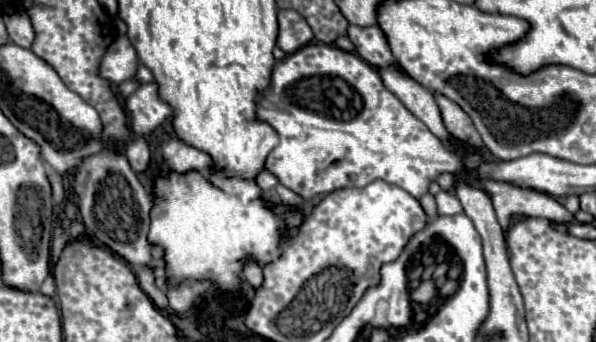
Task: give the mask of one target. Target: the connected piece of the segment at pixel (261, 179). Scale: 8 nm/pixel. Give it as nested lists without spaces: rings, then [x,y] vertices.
[[[260,171],[256,175],[256,185],[262,189],[262,191],[272,191],[276,185],[278,185],[278,179],[274,179],[274,175],[270,175],[268,171]]]

